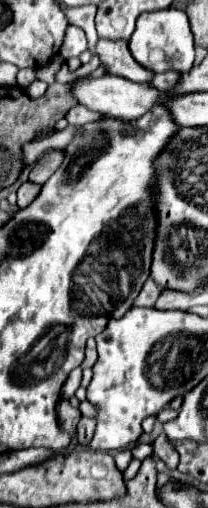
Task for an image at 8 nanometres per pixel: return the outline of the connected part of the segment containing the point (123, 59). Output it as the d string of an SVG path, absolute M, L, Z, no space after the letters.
M102 40L96 46L96 54L100 56L102 64L106 66L106 70L110 74L118 74L124 76L132 82L150 82L154 78L154 72L150 72L148 68L142 68L128 50L128 42L110 42L110 40Z

